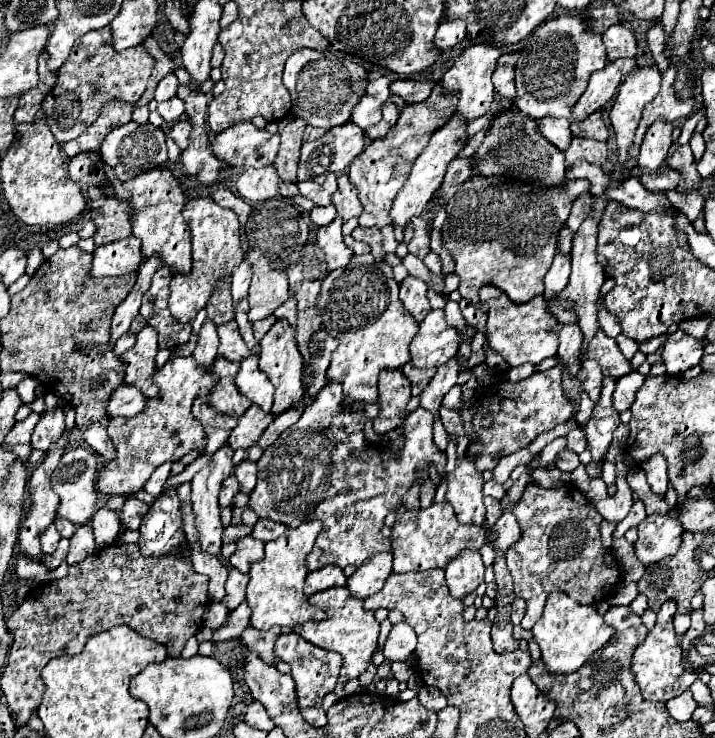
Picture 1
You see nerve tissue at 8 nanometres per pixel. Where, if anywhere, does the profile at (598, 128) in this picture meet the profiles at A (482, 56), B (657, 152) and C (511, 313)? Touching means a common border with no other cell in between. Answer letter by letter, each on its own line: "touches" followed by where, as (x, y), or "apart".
A: apart
B: apart
C: apart

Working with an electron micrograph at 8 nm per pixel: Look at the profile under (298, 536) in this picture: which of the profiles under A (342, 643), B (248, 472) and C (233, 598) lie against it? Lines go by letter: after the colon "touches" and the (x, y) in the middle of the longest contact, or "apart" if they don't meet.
A: touches (314, 619)
B: apart
C: touches (246, 587)

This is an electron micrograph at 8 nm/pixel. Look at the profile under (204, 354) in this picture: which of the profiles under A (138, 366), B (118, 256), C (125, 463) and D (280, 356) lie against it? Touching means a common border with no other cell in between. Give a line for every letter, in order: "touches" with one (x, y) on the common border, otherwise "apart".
A: apart
B: apart
C: touches (199, 365)
D: apart

